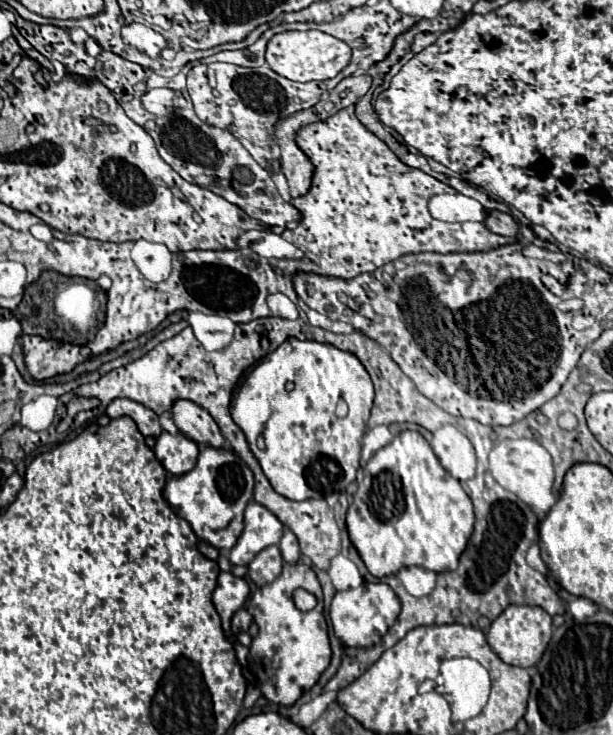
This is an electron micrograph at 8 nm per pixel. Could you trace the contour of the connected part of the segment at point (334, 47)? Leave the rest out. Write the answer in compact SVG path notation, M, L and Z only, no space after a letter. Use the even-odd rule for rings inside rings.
M317 29L283 31L269 39L265 59L275 73L291 81L325 81L335 77L351 61L351 49L345 41Z

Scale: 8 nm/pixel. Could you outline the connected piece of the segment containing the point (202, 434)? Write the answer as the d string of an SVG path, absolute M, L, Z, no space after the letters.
M177 399L171 409L171 419L183 431L189 439L197 441L199 445L211 445L211 447L225 447L225 439L205 409L199 405L193 405L193 401Z

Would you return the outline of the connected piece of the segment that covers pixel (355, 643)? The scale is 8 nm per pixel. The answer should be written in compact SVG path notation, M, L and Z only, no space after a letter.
M363 583L357 589L337 591L329 609L335 635L347 647L371 647L387 633L401 611L401 603L387 583Z

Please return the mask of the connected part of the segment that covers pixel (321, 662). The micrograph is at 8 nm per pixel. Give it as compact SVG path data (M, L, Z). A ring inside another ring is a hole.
M287 565L277 581L259 587L247 601L247 611L259 625L259 635L251 643L253 659L263 667L259 687L263 695L279 705L293 705L305 691L309 691L331 661L331 645L327 633L327 621L323 615L321 585L309 565ZM303 587L317 597L317 607L311 611L299 611L293 603L293 591Z

